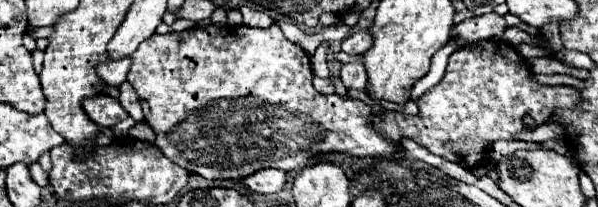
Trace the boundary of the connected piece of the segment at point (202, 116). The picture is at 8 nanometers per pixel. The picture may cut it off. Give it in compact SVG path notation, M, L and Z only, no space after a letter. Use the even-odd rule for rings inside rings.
M272 23L268 29L258 29L258 27L246 27L246 25L208 25L208 27L194 27L182 33L166 33L166 35L158 35L154 33L152 37L148 37L144 43L140 43L140 47L134 51L132 57L132 67L128 71L128 81L132 83L132 87L136 89L138 97L140 97L140 105L144 109L144 119L146 123L154 129L156 133L156 141L154 145L174 163L178 163L180 167L198 173L206 179L244 179L264 167L274 167L274 169L282 169L282 171L292 171L292 169L302 169L308 159L322 155L322 153L346 153L346 155L354 155L354 157L374 157L374 159L392 159L400 147L402 139L412 139L418 145L426 147L430 153L444 157L448 161L454 161L466 169L474 169L478 165L484 165L488 161L488 149L494 141L498 139L514 139L518 133L530 131L522 117L531 115L534 119L536 127L544 123L556 111L562 109L572 109L572 107L580 107L580 91L576 87L570 85L542 85L538 81L534 81L534 75L528 67L528 63L514 51L512 45L504 43L502 39L484 39L480 43L468 45L468 47L460 47L456 49L450 59L448 59L448 67L444 77L440 79L440 83L436 87L432 87L430 91L426 91L416 103L420 107L418 115L406 115L400 111L384 111L382 115L376 115L372 111L370 105L366 105L364 101L352 99L352 97L340 97L340 95L322 95L312 87L312 65L310 65L310 57L308 53L298 45L292 43L284 37L282 29L278 23Z

